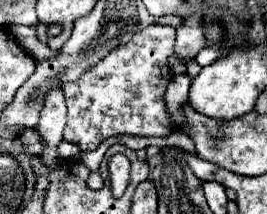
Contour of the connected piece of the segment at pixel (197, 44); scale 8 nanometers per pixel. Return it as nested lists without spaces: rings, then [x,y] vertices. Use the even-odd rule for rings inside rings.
[[[199,16],[183,18],[183,26],[177,28],[177,42],[175,42],[177,58],[185,60],[189,56],[197,56],[197,52],[203,48],[205,48],[205,38]]]

